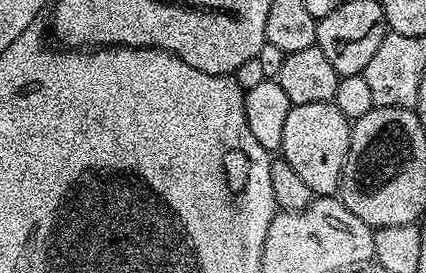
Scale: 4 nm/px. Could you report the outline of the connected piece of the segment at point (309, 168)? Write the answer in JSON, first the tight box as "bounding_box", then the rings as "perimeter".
{"bounding_box":[280,101,351,197],"perimeter":[[[330,101],[312,103],[311,105],[293,105],[291,113],[287,113],[287,121],[283,125],[283,145],[280,158],[295,169],[298,177],[311,189],[314,196],[333,197],[341,186],[343,165],[349,152],[349,133],[351,121],[339,113],[339,109]]]}

